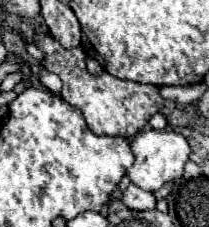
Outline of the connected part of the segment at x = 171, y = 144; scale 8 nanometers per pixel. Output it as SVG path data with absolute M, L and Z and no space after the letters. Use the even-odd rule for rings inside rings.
M145 128L143 132L139 132L135 136L135 140L131 142L131 150L135 154L135 164L129 168L127 176L131 178L131 182L135 186L139 186L147 192L155 192L163 184L179 180L183 176L183 166L189 160L189 152L191 152L187 140L181 134L153 130L153 128Z

